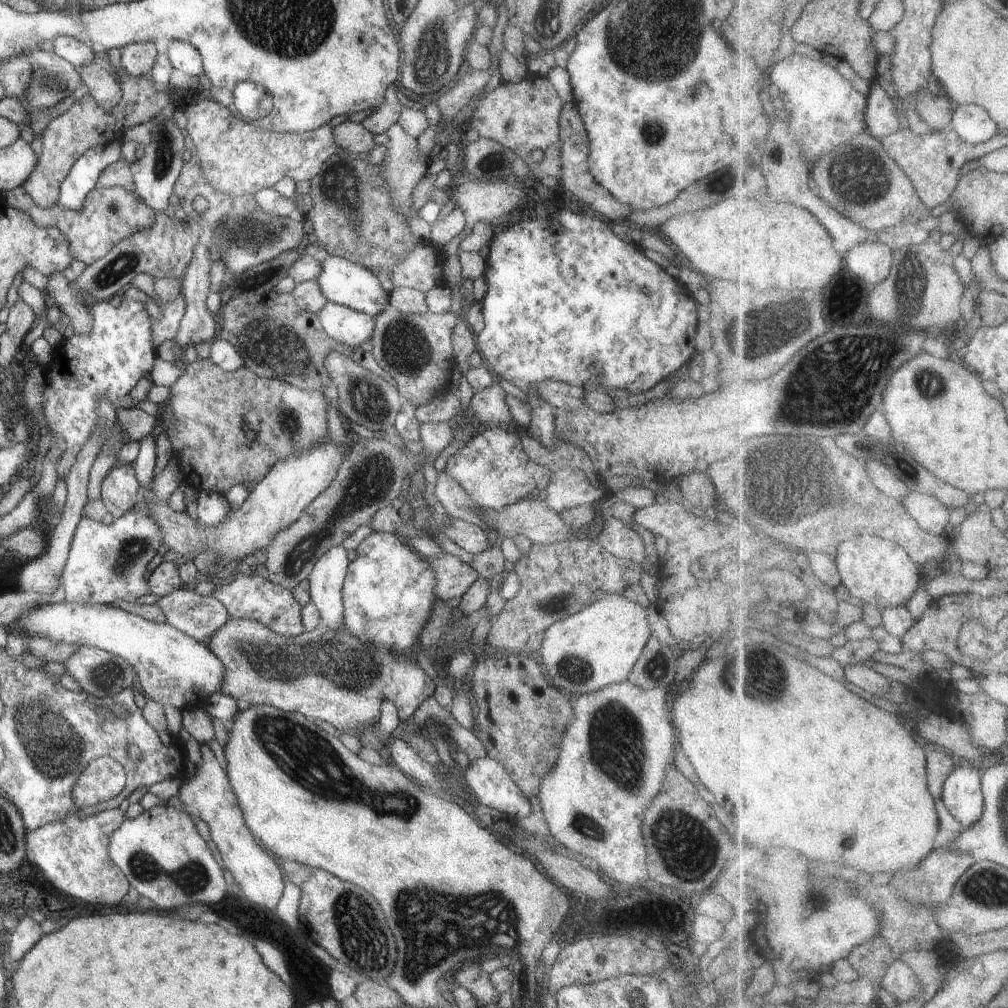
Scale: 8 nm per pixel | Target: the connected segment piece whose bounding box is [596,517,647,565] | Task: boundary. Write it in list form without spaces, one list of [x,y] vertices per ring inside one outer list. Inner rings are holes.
[[[608,517],[596,540],[606,552],[613,554],[616,558],[640,565],[646,560],[647,550],[644,548],[642,538],[618,518]]]

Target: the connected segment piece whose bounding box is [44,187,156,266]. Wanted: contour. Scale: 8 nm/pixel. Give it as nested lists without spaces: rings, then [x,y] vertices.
[[[121,187],[93,189],[78,211],[62,210],[62,220],[56,224],[54,208],[44,210],[46,224],[58,228],[67,241],[73,260],[84,265],[93,264],[102,259],[118,242],[128,239],[140,229],[151,228],[155,224],[156,212],[148,207],[135,192]]]

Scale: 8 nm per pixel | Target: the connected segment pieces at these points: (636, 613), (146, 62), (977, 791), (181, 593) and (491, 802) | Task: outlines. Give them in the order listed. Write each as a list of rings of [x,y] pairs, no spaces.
[[[607,594],[547,628],[539,650],[550,683],[574,698],[626,681],[650,637],[647,609],[624,596]]]
[[[141,41],[124,46],[121,49],[121,66],[128,75],[140,77],[146,75],[153,68],[157,52],[154,41]]]
[[[960,760],[958,768],[946,781],[943,798],[950,812],[967,829],[982,820],[987,807],[983,788],[984,768],[972,762]]]
[[[177,589],[156,603],[166,615],[166,623],[192,639],[209,644],[210,638],[231,618],[213,596]]]
[[[489,757],[478,758],[477,760],[470,761],[470,765],[459,775],[468,786],[468,790],[477,797],[480,804],[484,804],[490,808],[494,808],[501,812],[505,818],[526,818],[530,816],[532,808],[528,797],[521,792],[520,788],[511,774],[509,774],[495,759]]]

